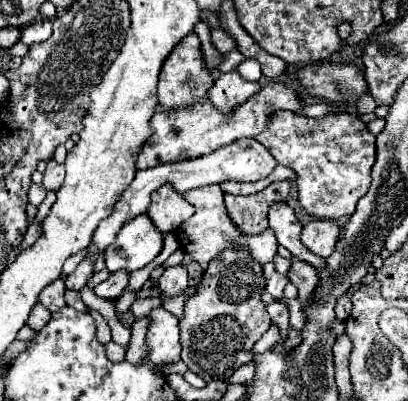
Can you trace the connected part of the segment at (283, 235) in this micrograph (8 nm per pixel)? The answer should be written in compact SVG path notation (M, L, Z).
M274 204L270 210L270 228L276 232L278 242L292 252L292 256L296 256L302 262L308 262L310 266L314 266L316 270L326 268L326 258L308 252L306 246L300 242L300 230L302 224L298 222L298 218L294 216L294 210L288 204Z

